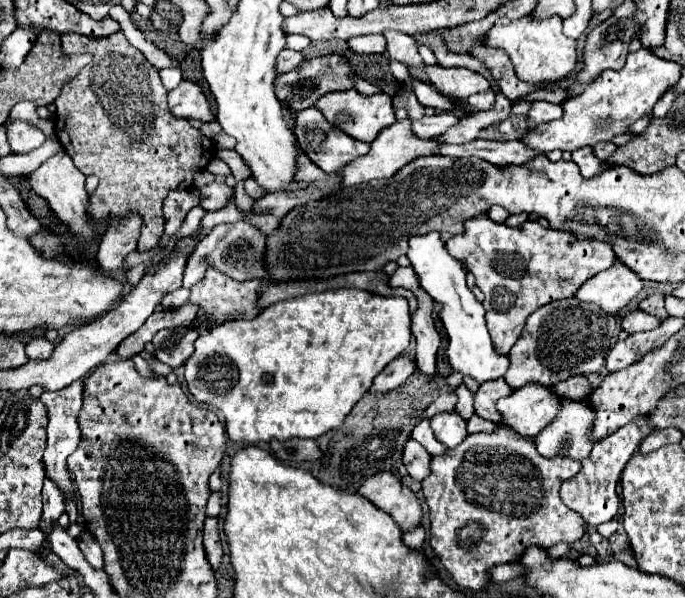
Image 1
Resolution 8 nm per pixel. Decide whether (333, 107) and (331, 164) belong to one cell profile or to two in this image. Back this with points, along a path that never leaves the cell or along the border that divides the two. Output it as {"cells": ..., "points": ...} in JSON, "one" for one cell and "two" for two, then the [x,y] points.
{"cells":"two","points":[[314,106],[322,111],[322,114],[330,124],[337,126],[348,136],[370,143]]}

